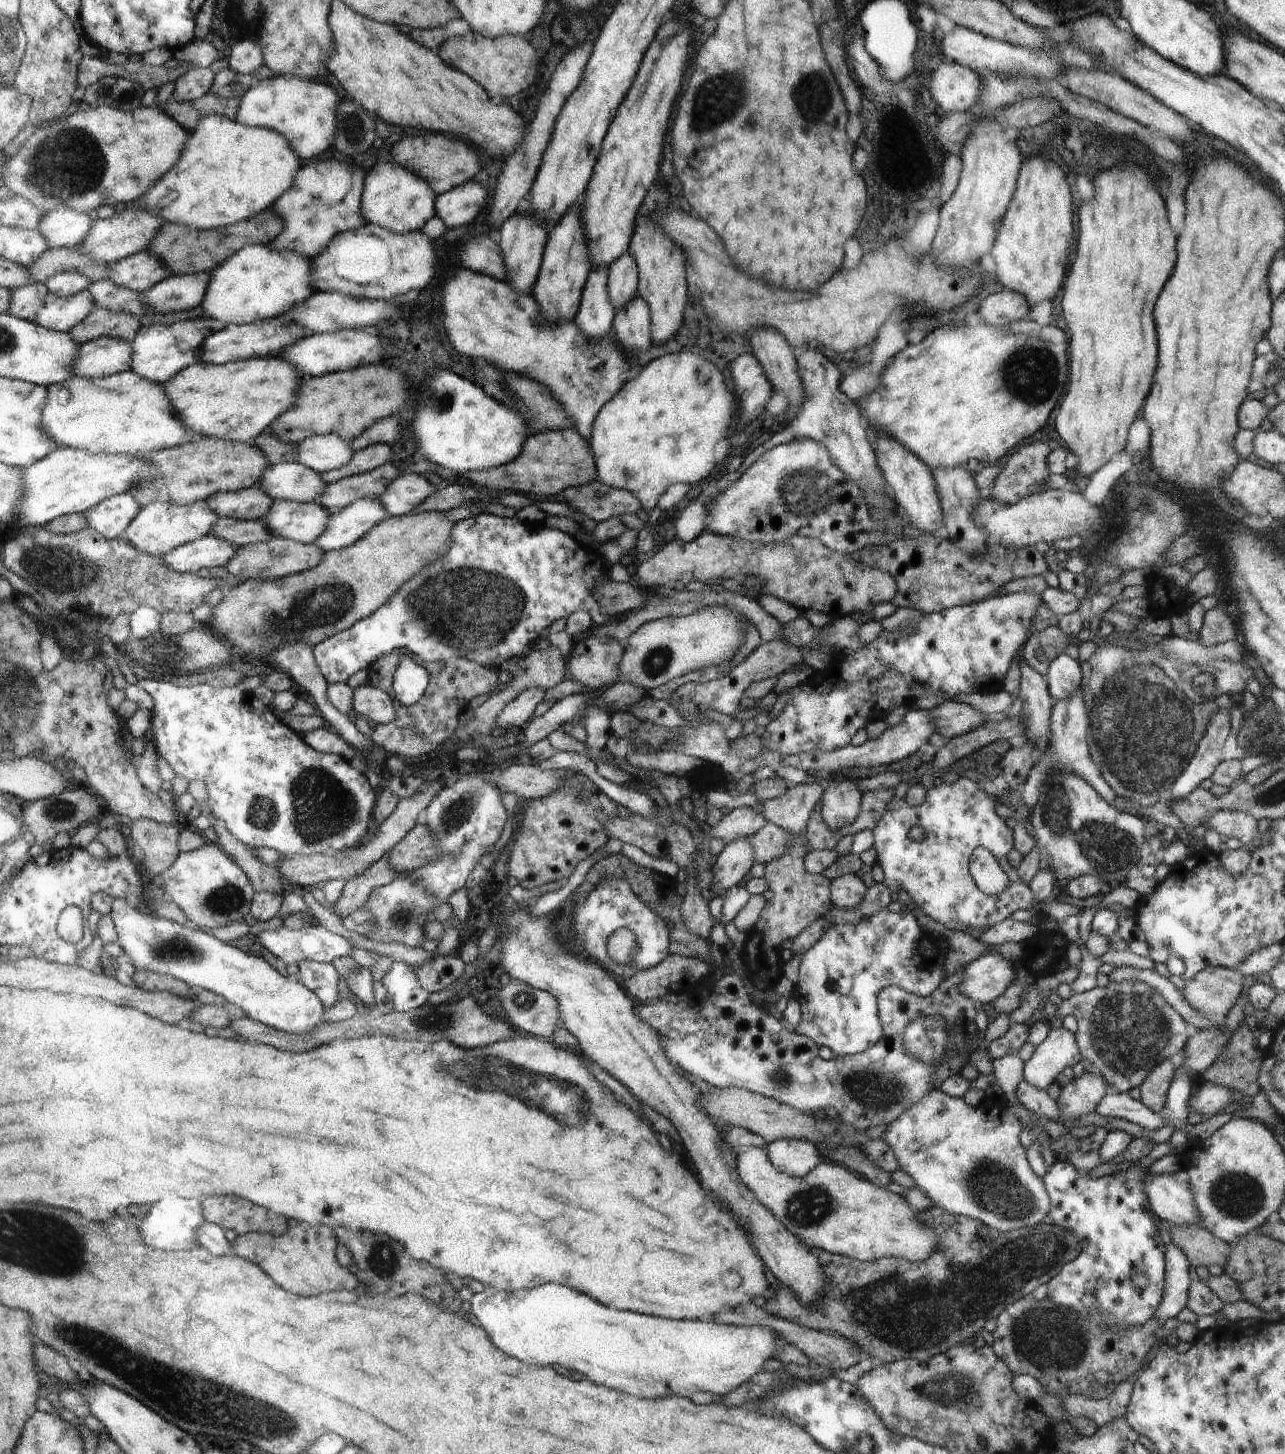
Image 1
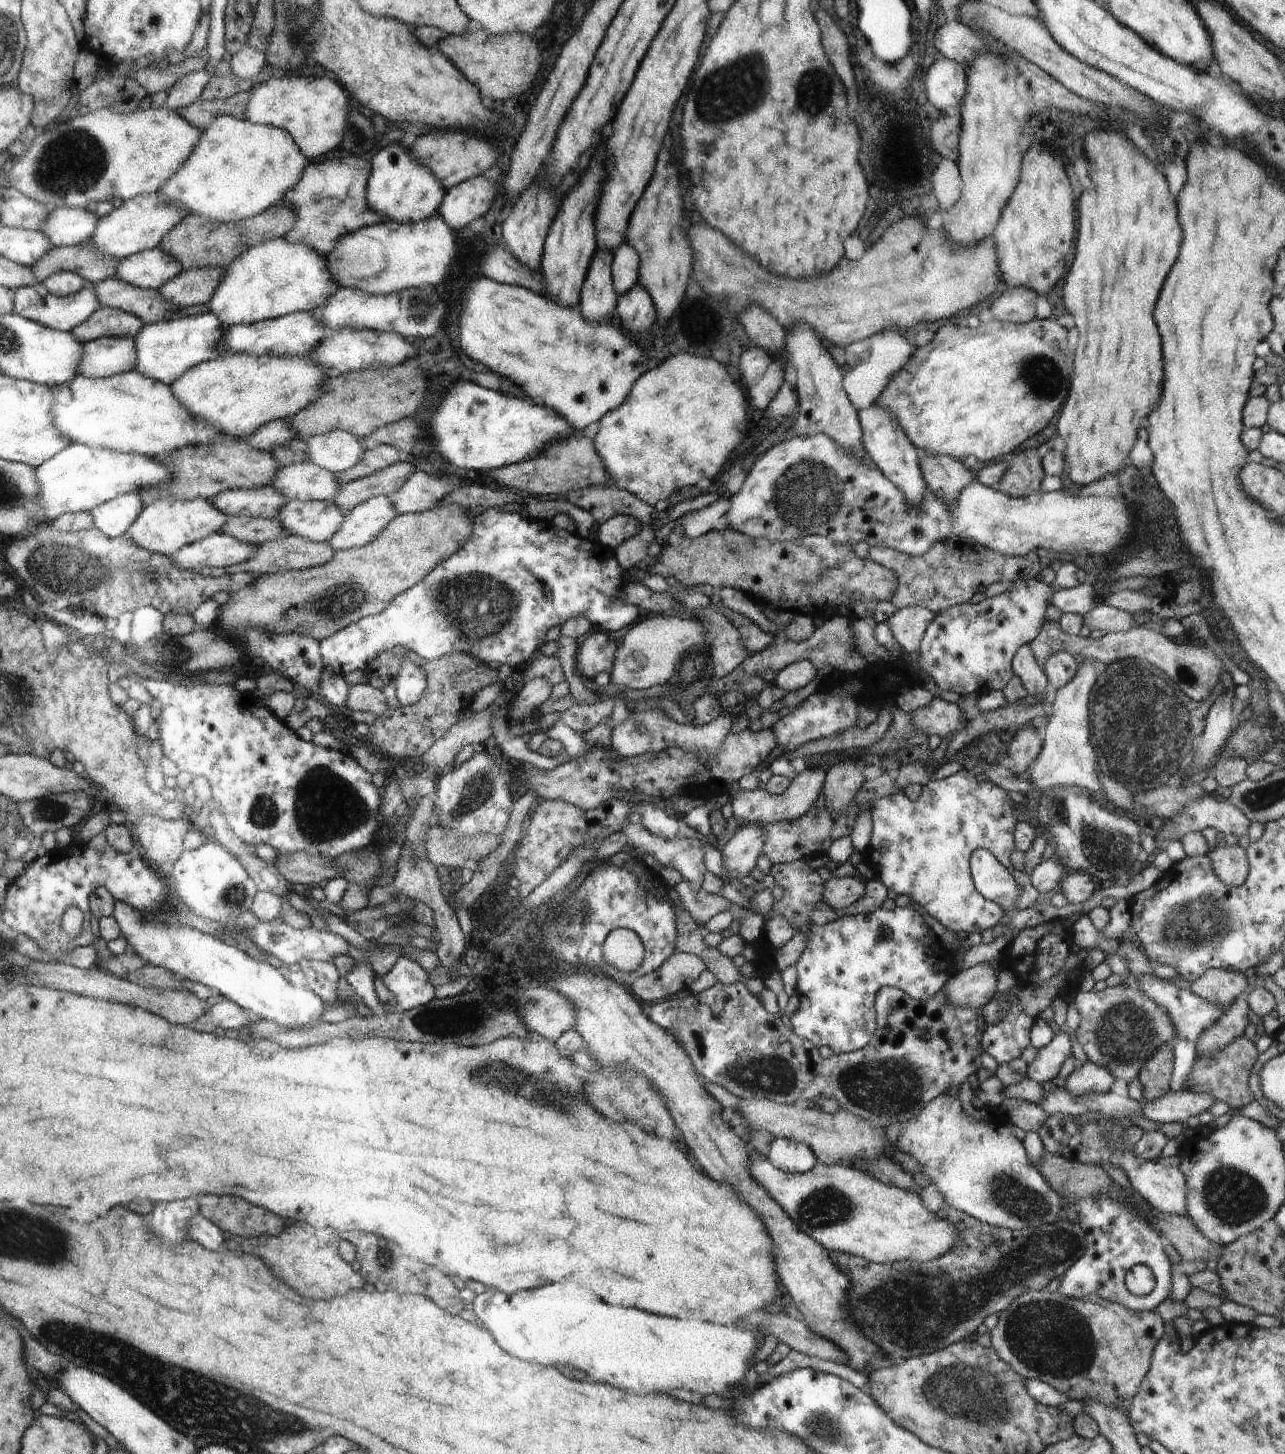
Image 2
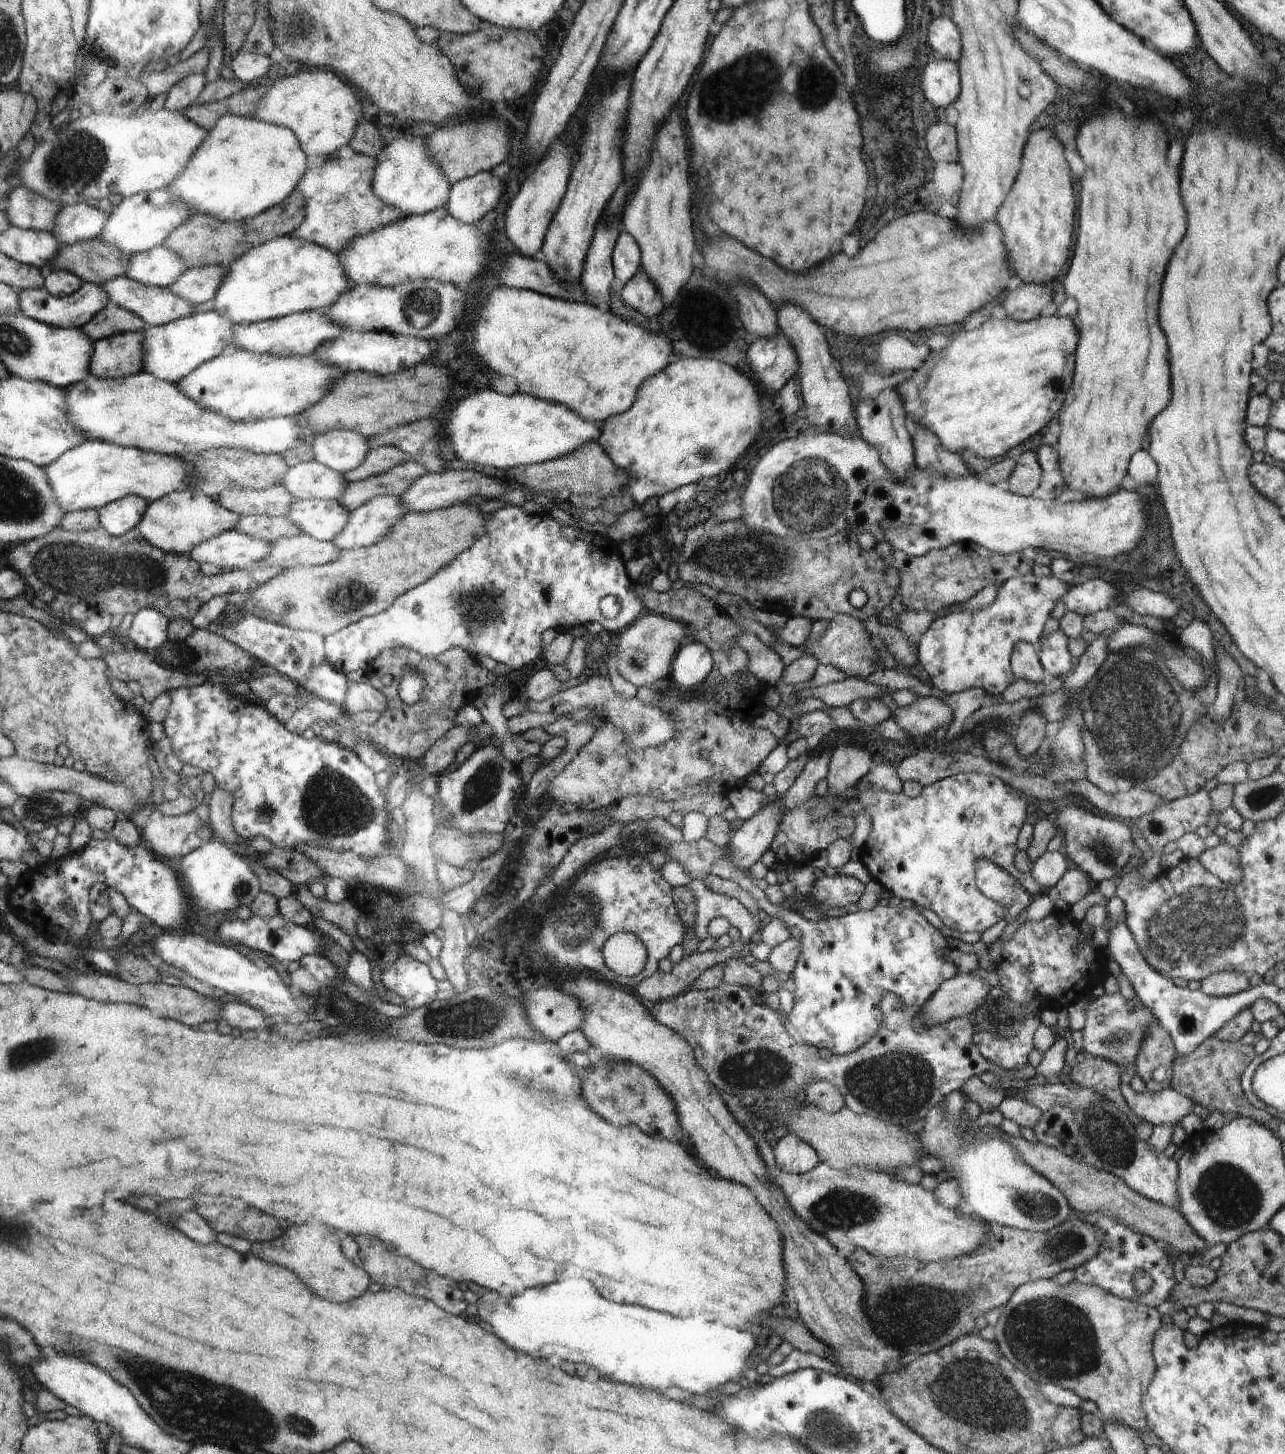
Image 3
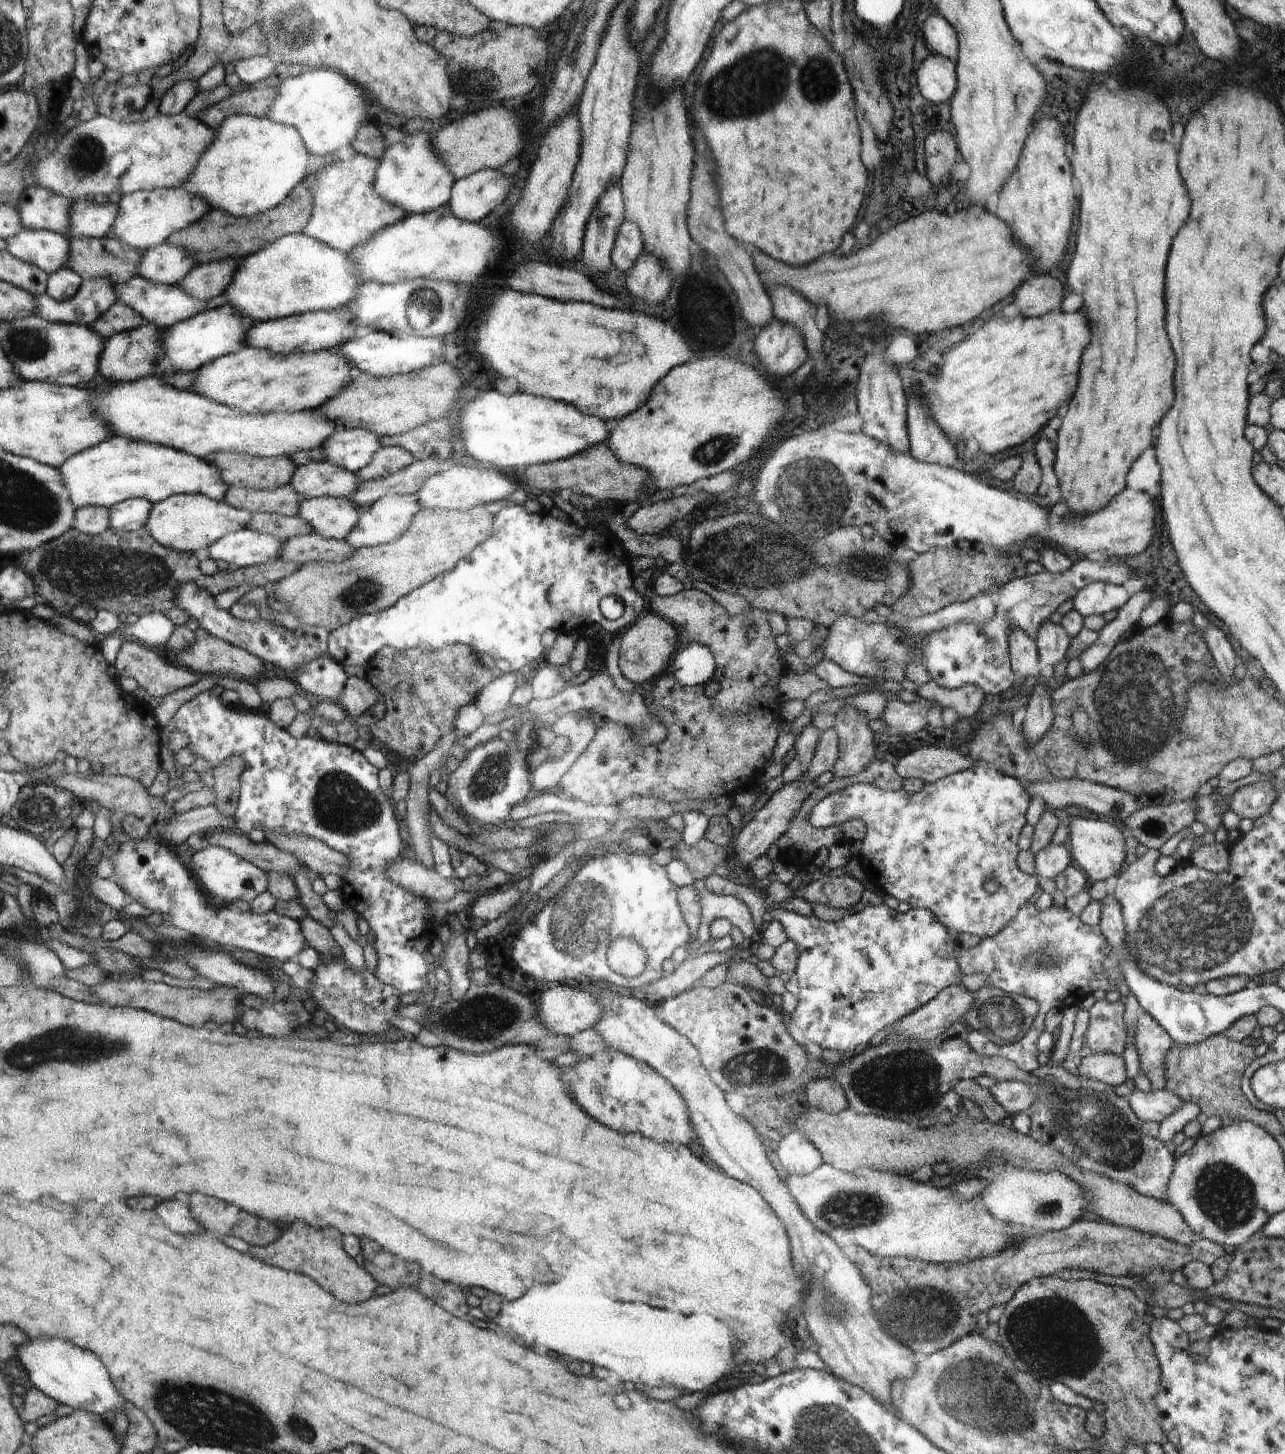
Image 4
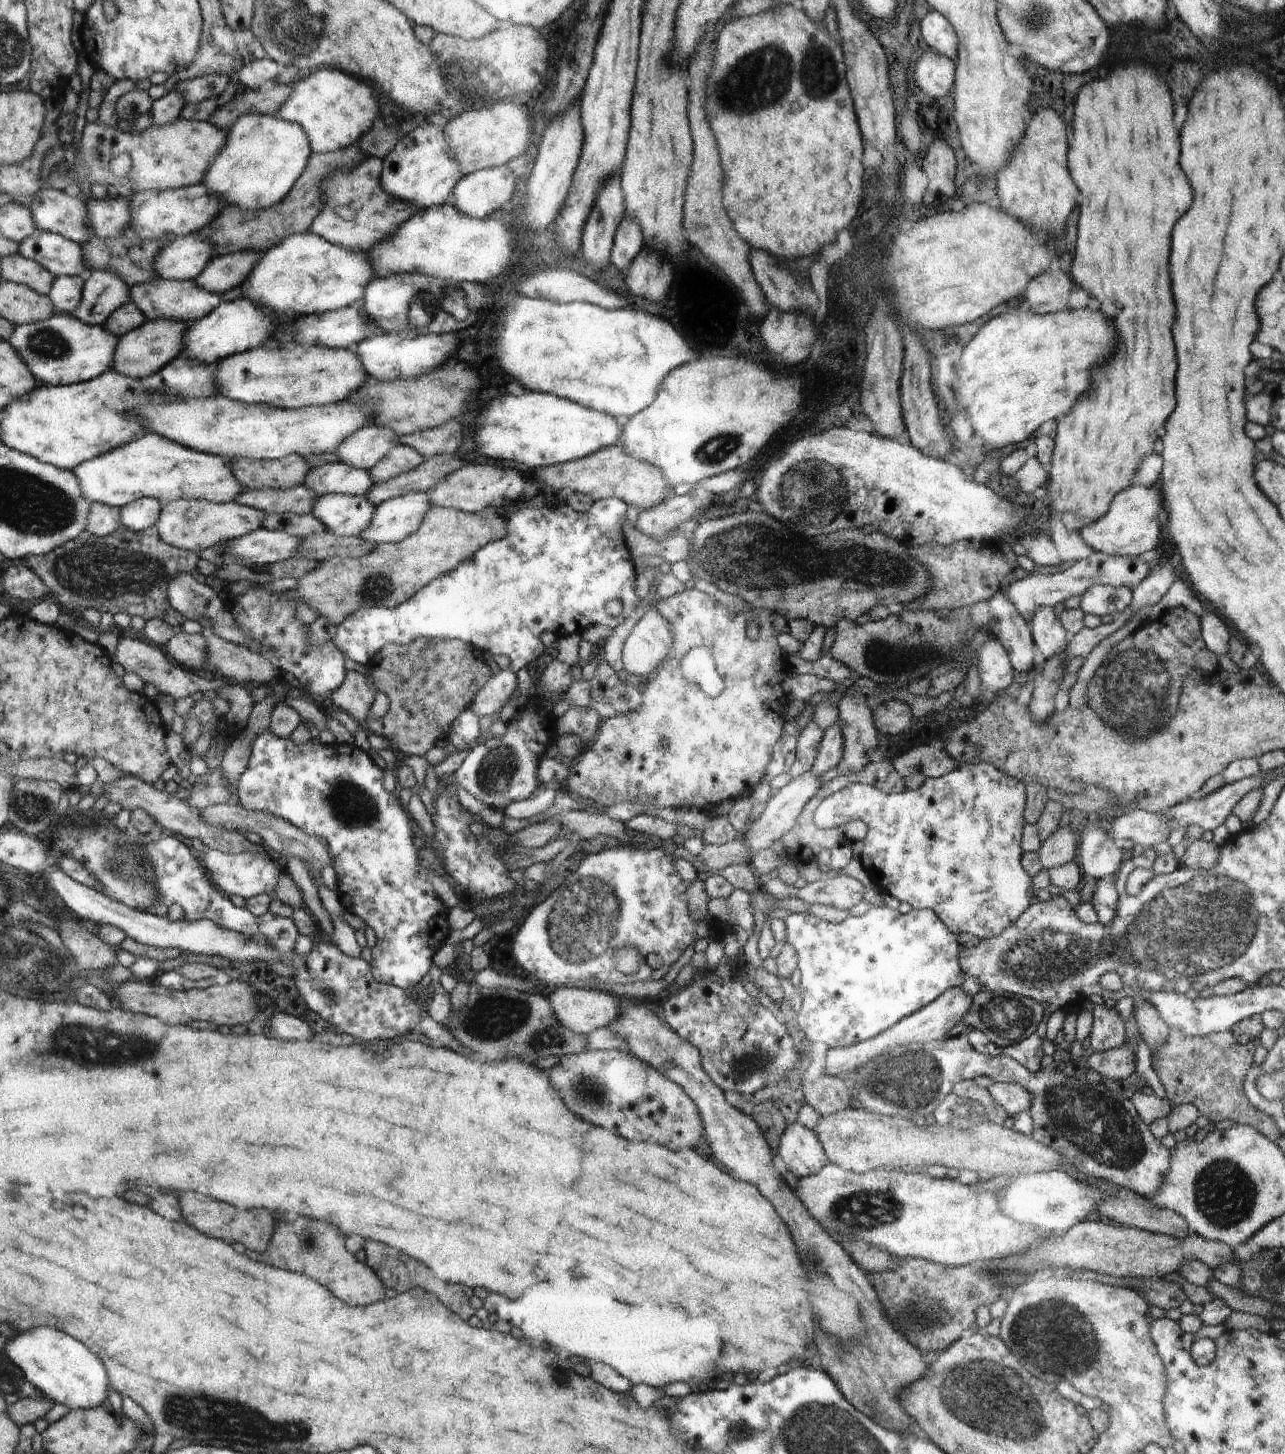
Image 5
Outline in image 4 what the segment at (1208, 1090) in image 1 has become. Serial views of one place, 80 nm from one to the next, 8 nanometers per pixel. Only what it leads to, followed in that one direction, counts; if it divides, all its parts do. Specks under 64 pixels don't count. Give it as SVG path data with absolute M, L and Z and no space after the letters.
M1135 1089L1126 1100L1137 1119L1142 1121L1162 1123L1170 1114L1174 1114L1184 1100L1168 1090L1140 1092Z

